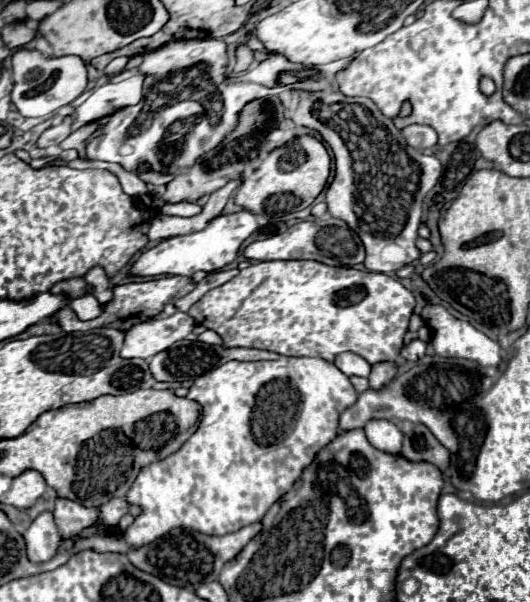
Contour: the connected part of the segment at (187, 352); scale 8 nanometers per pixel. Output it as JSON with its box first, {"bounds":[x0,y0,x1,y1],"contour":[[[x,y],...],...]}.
{"bounds":[150,339,278,383],"contour":[[[182,339],[178,343],[174,343],[174,347],[168,347],[166,351],[158,353],[152,357],[150,361],[150,371],[154,375],[156,381],[180,381],[180,383],[192,383],[196,377],[204,375],[206,371],[228,363],[232,359],[238,361],[260,361],[260,359],[278,359],[278,353],[272,351],[260,351],[260,349],[244,349],[244,347],[222,347],[222,345],[206,345],[200,341],[192,341],[192,339]]]}

